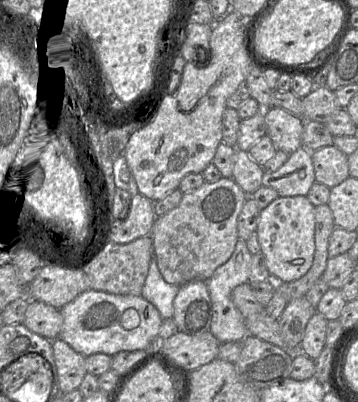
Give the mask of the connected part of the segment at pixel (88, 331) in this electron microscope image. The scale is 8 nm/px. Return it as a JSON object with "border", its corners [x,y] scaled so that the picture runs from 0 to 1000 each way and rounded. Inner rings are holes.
{"border":[[[246,719],[168,769],[176,803],[165,838],[221,881],[318,886],[338,873],[411,871],[441,861],[458,799],[441,769],[397,734],[330,734]]]}

